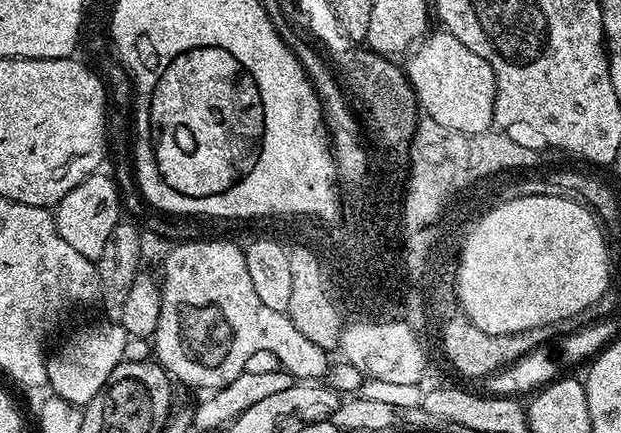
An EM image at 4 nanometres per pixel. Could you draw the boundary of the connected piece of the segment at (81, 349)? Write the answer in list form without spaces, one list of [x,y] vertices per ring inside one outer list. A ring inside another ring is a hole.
[[[118,324],[112,326],[87,326],[79,330],[59,351],[52,353],[47,359],[47,381],[50,389],[66,402],[72,402],[80,408],[86,402],[94,403],[103,386],[109,380],[113,368],[124,361],[129,343],[129,335],[125,328]]]

